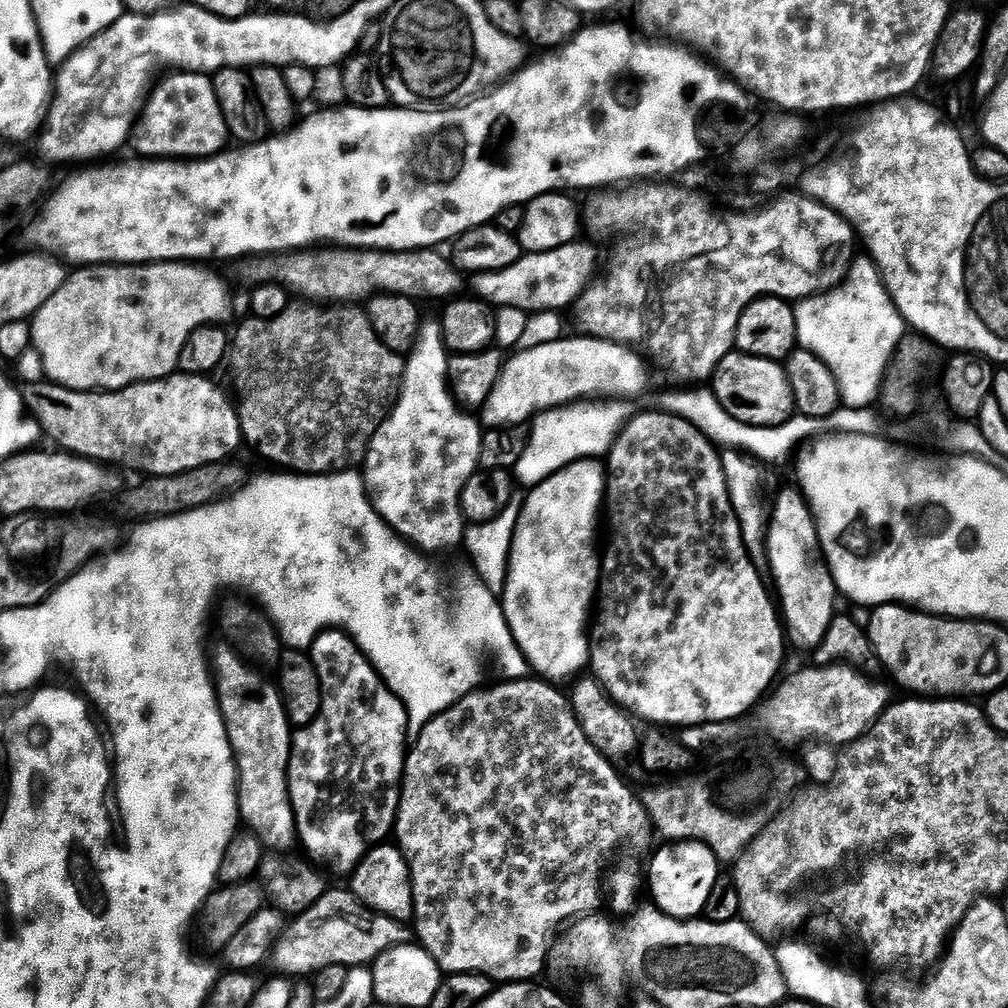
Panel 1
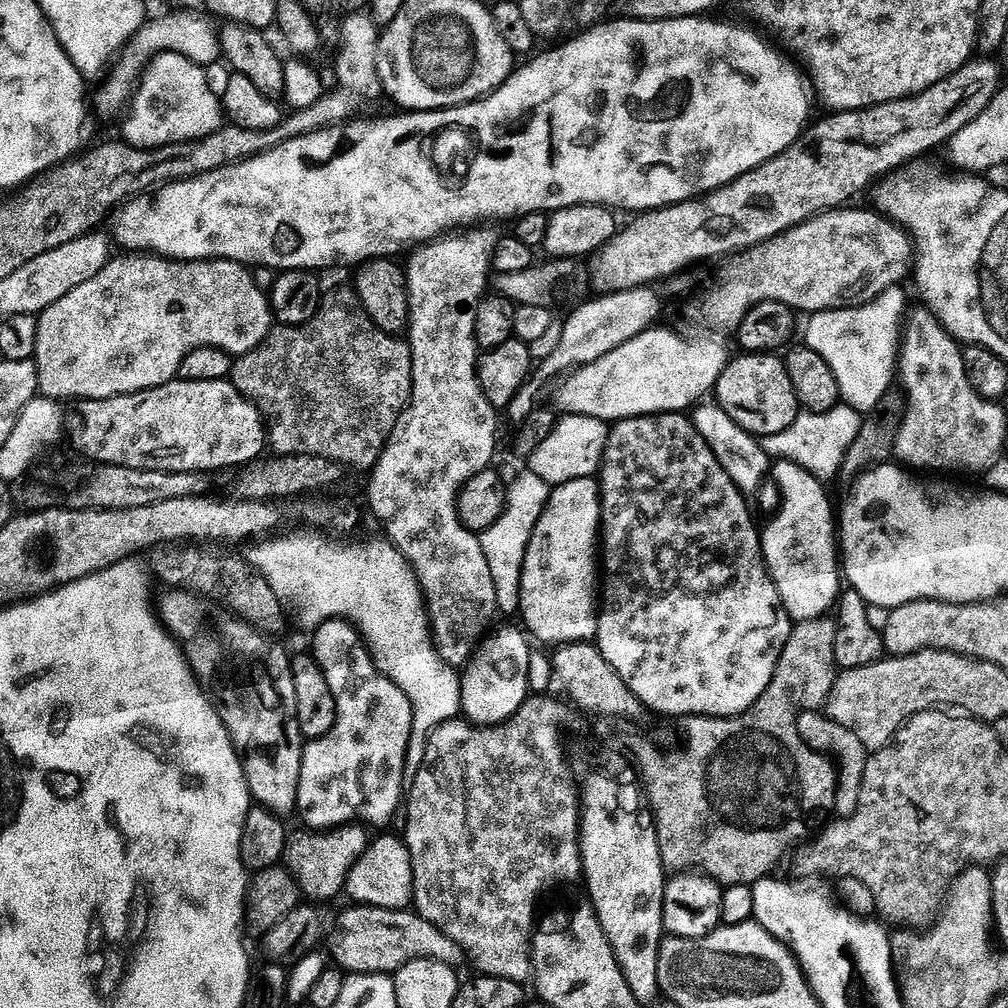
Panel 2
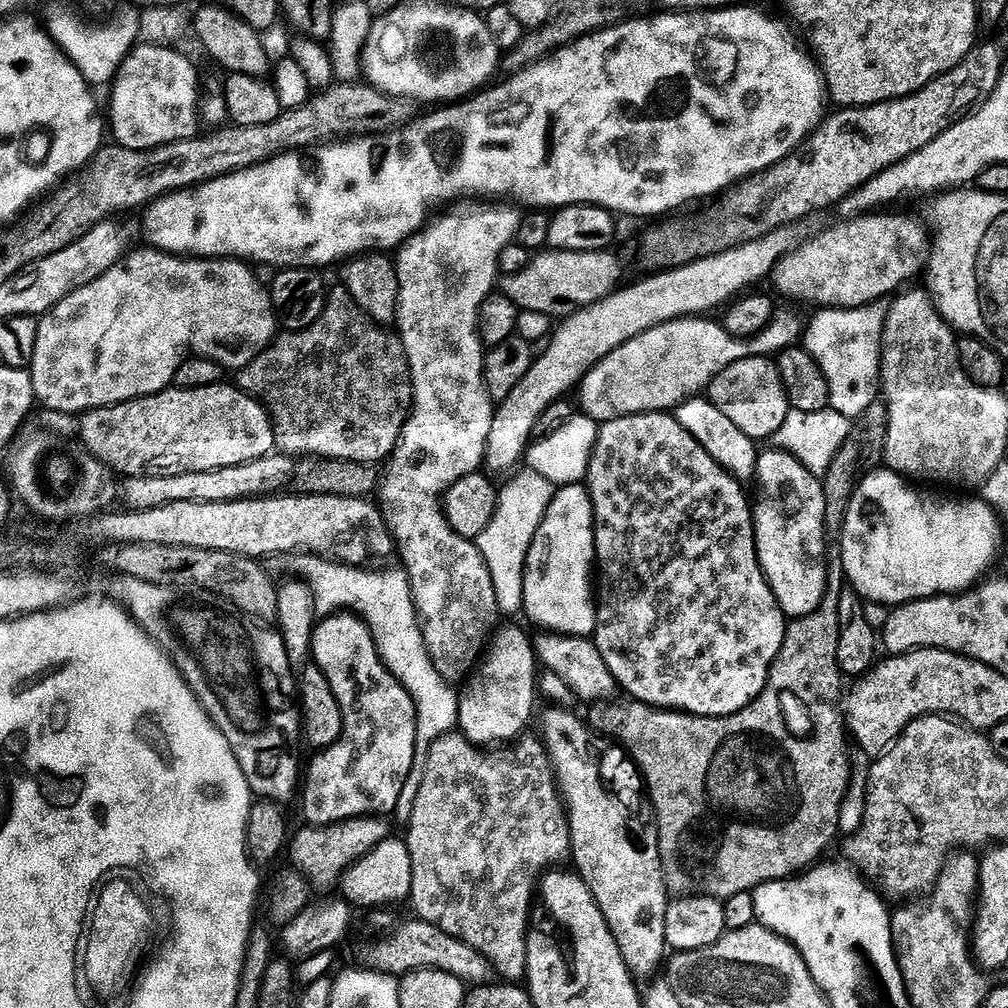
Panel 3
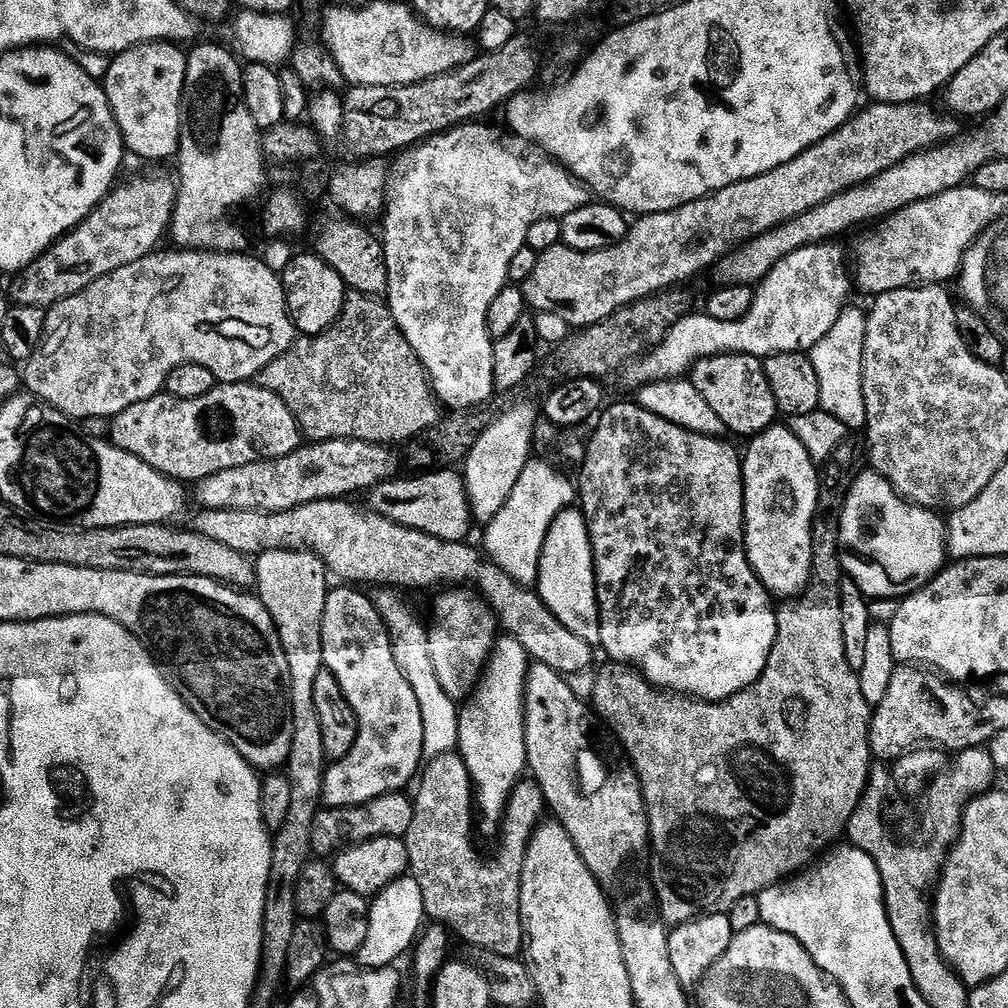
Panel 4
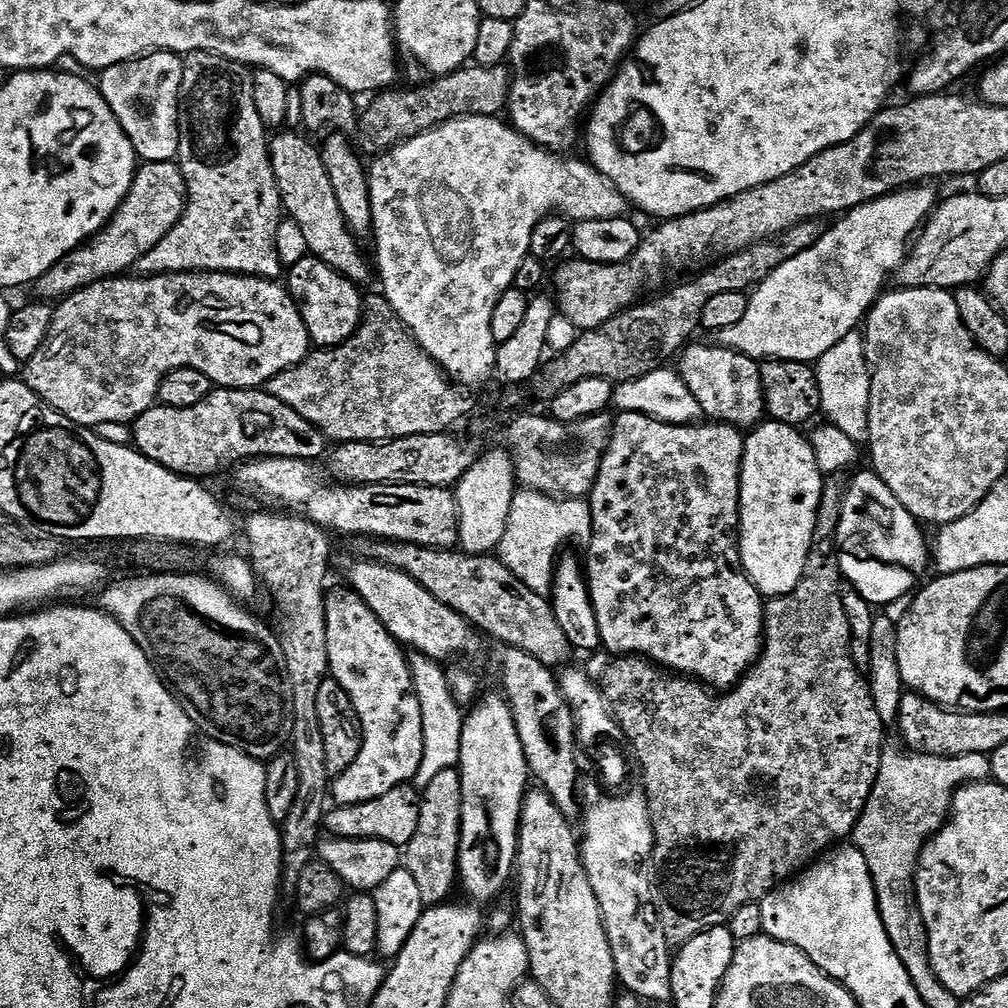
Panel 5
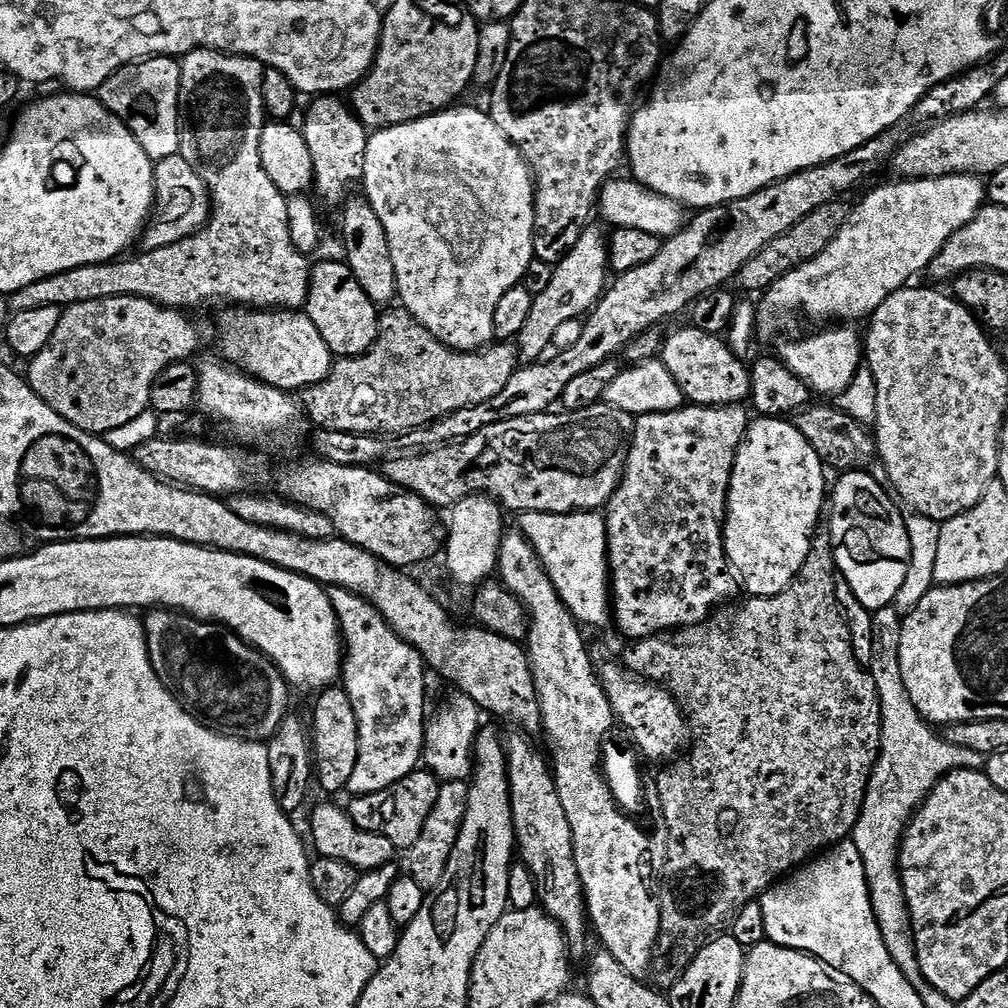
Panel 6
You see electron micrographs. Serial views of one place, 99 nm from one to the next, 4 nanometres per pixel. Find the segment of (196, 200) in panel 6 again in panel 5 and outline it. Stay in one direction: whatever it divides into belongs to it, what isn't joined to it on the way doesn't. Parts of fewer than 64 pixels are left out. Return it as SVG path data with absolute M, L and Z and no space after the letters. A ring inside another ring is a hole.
M163 160L153 164L144 162L136 169L126 198L101 232L96 233L83 246L62 257L46 274L35 281L34 289L41 301L56 302L71 296L79 288L87 288L97 280L107 280L127 273L144 257L184 215L186 189L179 163Z

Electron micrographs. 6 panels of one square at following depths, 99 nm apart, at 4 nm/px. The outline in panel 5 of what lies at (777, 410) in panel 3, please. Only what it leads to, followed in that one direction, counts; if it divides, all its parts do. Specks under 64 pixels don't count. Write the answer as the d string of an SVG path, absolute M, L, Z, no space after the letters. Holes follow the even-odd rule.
M692 344L680 356L678 371L690 394L698 398L700 411L713 421L741 430L751 429L765 419L760 364L752 357L712 344Z

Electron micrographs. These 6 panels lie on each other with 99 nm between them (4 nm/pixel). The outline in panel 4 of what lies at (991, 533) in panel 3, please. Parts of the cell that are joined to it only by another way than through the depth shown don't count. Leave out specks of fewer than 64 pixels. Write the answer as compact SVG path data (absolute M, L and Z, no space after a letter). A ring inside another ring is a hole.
M865 470L852 484L848 497L844 500L844 509L840 512L838 543L840 565L847 575L852 576L865 597L877 596L880 600L892 600L912 595L924 588L945 567L946 524L939 520L935 511L909 504L883 480L878 473Z

